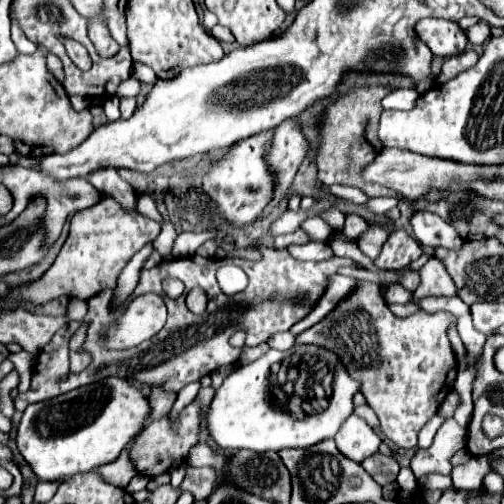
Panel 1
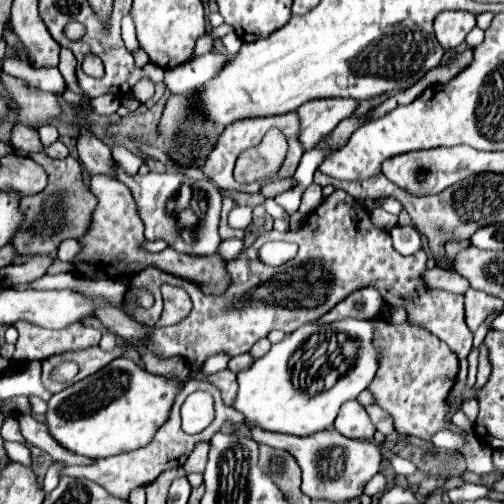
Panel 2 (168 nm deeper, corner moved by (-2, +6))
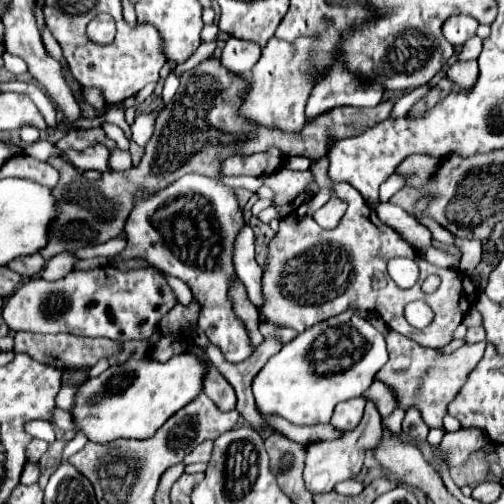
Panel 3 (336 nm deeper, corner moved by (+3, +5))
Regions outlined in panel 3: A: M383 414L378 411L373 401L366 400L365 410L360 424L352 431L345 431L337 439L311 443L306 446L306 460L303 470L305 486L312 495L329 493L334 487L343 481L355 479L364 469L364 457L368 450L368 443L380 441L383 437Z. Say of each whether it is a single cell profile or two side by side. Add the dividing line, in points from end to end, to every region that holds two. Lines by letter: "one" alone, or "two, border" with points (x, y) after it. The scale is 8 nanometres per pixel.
A: one

